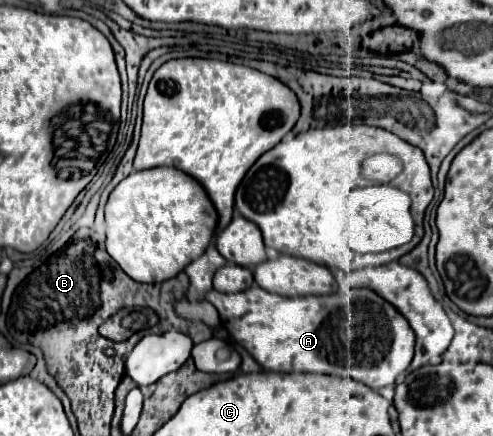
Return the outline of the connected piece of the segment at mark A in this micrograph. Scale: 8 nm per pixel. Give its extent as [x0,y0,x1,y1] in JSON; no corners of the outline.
[207,285,413,389]

